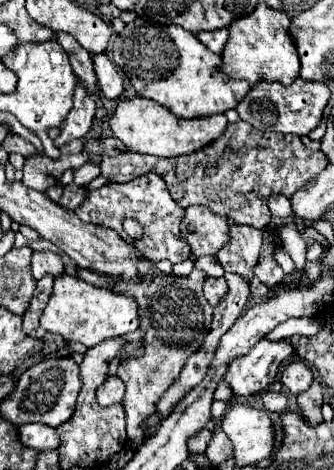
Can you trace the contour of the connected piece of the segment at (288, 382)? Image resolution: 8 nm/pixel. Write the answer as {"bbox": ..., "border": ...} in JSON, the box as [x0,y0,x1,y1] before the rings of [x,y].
{"bbox":[280,360,312,396],"border":[[[296,360],[296,362],[290,362],[282,376],[280,376],[280,382],[288,388],[288,392],[292,392],[294,396],[298,396],[300,392],[308,390],[310,384],[312,384],[312,370],[308,364]]]}

